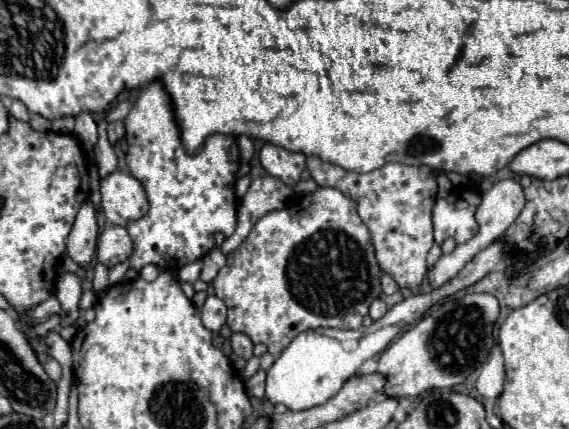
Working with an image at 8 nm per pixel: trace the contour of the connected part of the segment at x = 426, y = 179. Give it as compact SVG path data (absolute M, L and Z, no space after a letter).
M307 157L307 169L321 187L335 187L357 203L359 217L369 227L371 241L375 247L375 257L377 257L377 263L383 269L383 273L391 275L399 287L417 289L427 275L427 253L433 247L431 209L435 205L435 195L437 195L437 171L431 167L425 167L425 165L411 167L411 165L403 165L403 163L387 163L371 173L353 173L353 171L345 171L343 167L339 167L335 163L321 161L319 157Z

